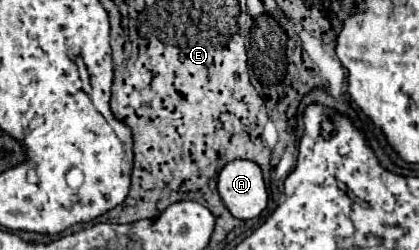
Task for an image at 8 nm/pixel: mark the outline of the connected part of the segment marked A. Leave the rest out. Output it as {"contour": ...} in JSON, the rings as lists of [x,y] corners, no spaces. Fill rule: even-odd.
{"contour":[[[251,160],[229,162],[219,172],[217,188],[229,212],[239,220],[259,216],[269,200],[261,168]]]}

